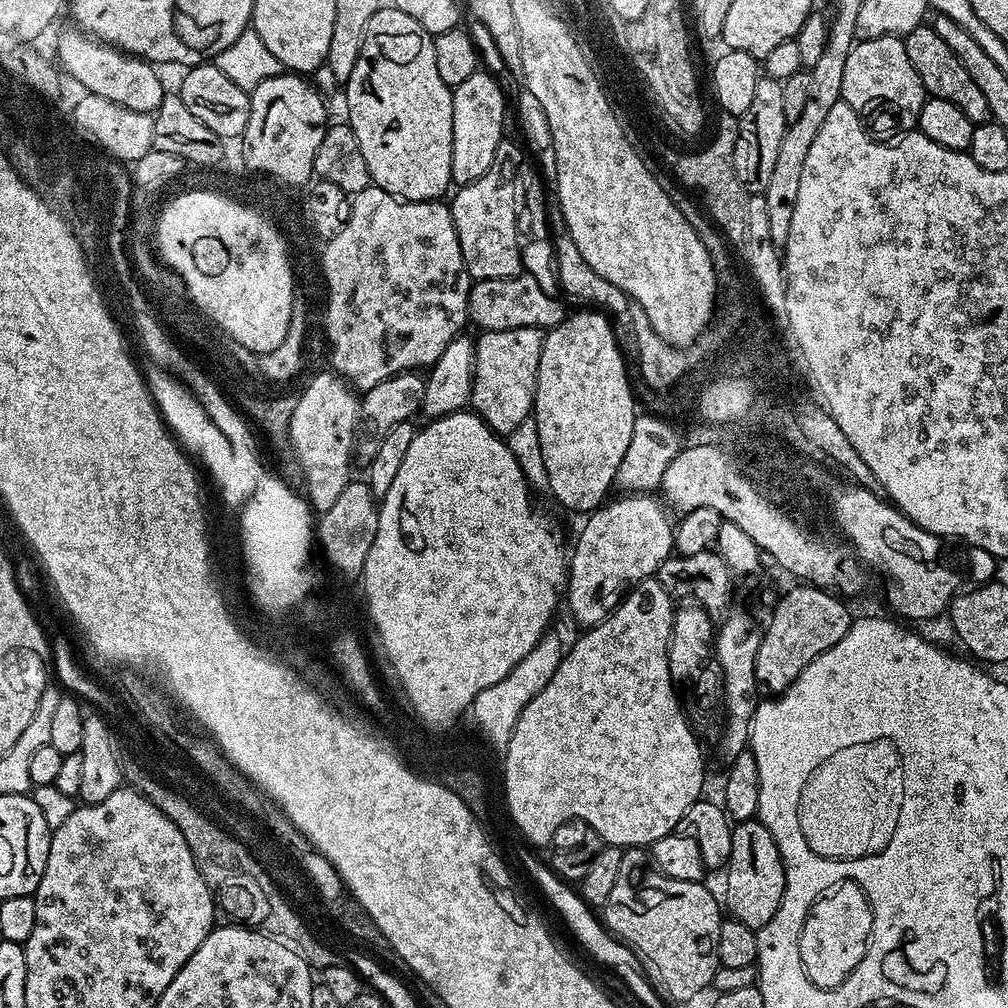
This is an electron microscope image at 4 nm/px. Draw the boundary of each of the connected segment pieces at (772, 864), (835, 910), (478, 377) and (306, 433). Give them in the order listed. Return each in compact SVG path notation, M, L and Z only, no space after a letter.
M758 818L739 821L733 827L731 851L724 876L722 904L731 919L760 929L772 923L784 893L784 863L770 830Z
M840 876L840 880L832 880L832 884L820 888L820 892L812 896L812 904L804 908L804 920L800 920L800 932L796 932L796 964L800 964L800 976L804 976L808 984L817 984L816 967L820 963L824 963L820 972L828 979L825 981L856 976L860 964L864 964L872 952L875 937L876 904L872 904L868 888L864 888L856 876Z
M538 328L483 331L475 341L476 369L472 379L471 411L493 430L508 437L533 415L536 402L536 375L545 333Z
M325 370L321 376L316 376L304 388L304 394L299 397L297 409L294 410L291 425L291 447L296 447L294 456L299 461L300 467L305 470L306 496L310 501L311 507L317 513L322 514L338 502L342 490L353 479L352 464L354 465L354 449L358 435L358 425L360 422L360 405L354 399L353 389L341 377Z

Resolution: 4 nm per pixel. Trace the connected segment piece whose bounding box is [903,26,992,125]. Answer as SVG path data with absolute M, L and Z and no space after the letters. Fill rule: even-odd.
M921 26L910 30L907 36L903 37L903 42L906 46L906 58L910 58L910 66L914 66L928 96L946 98L946 102L954 102L954 106L958 106L958 110L962 110L962 114L966 114L966 118L970 118L972 124L987 124L992 120L990 105L986 103L986 94L978 90L974 78L970 78L962 62L954 58L954 50L950 50L950 46L946 46L946 42L938 38L934 29L930 26Z

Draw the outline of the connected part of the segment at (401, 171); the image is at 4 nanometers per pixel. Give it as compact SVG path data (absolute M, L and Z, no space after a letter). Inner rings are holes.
M382 6L370 18L370 26L366 26L366 38L362 42L362 54L358 54L358 63L354 65L354 74L346 81L344 96L348 99L348 116L346 122L354 130L358 138L358 146L362 146L362 158L366 158L366 166L371 183L375 187L386 190L401 200L440 200L443 192L449 191L452 184L452 135L454 134L454 106L452 105L452 89L442 82L438 74L438 62L434 62L434 37L426 31L410 14L398 10L394 6Z

